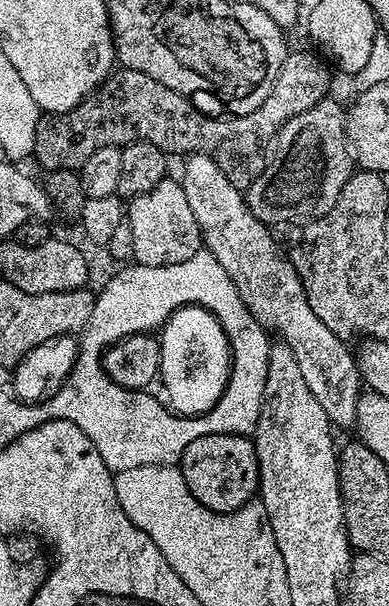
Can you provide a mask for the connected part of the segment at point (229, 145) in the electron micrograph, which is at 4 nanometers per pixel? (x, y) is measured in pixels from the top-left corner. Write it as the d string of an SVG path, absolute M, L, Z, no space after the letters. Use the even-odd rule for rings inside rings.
M291 51L273 83L273 91L269 91L265 103L261 103L257 111L210 117L178 88L165 87L165 83L157 83L157 79L136 69L119 67L77 107L64 113L52 113L40 120L33 157L47 171L78 171L89 155L101 147L122 147L132 145L134 141L149 141L171 155L205 154L221 167L221 171L225 171L233 187L246 191L265 171L281 127L285 127L293 115L324 100L330 85L331 73L317 54Z

